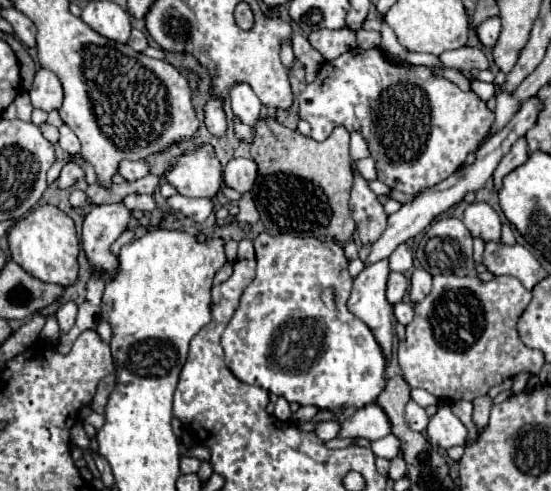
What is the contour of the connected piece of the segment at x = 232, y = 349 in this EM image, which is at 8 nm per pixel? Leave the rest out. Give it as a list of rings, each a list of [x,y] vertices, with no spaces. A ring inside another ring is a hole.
[[[260,233],[254,239],[254,247],[258,261],[256,277],[244,289],[240,305],[222,333],[224,359],[232,375],[242,383],[258,385],[274,395],[280,395],[288,403],[314,405],[318,409],[360,409],[374,403],[386,387],[386,359],[366,323],[356,319],[346,309],[352,277],[348,273],[348,259],[344,257],[342,247],[334,241],[320,241],[316,237],[268,233]]]

